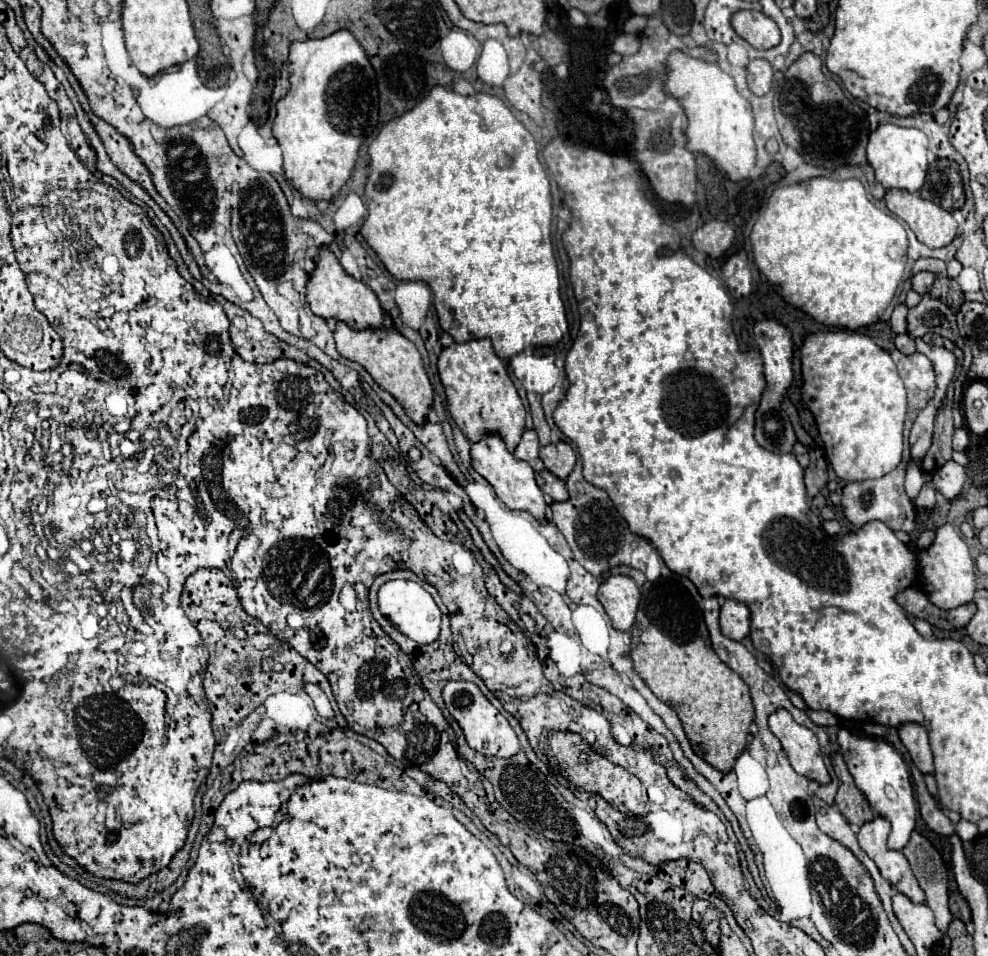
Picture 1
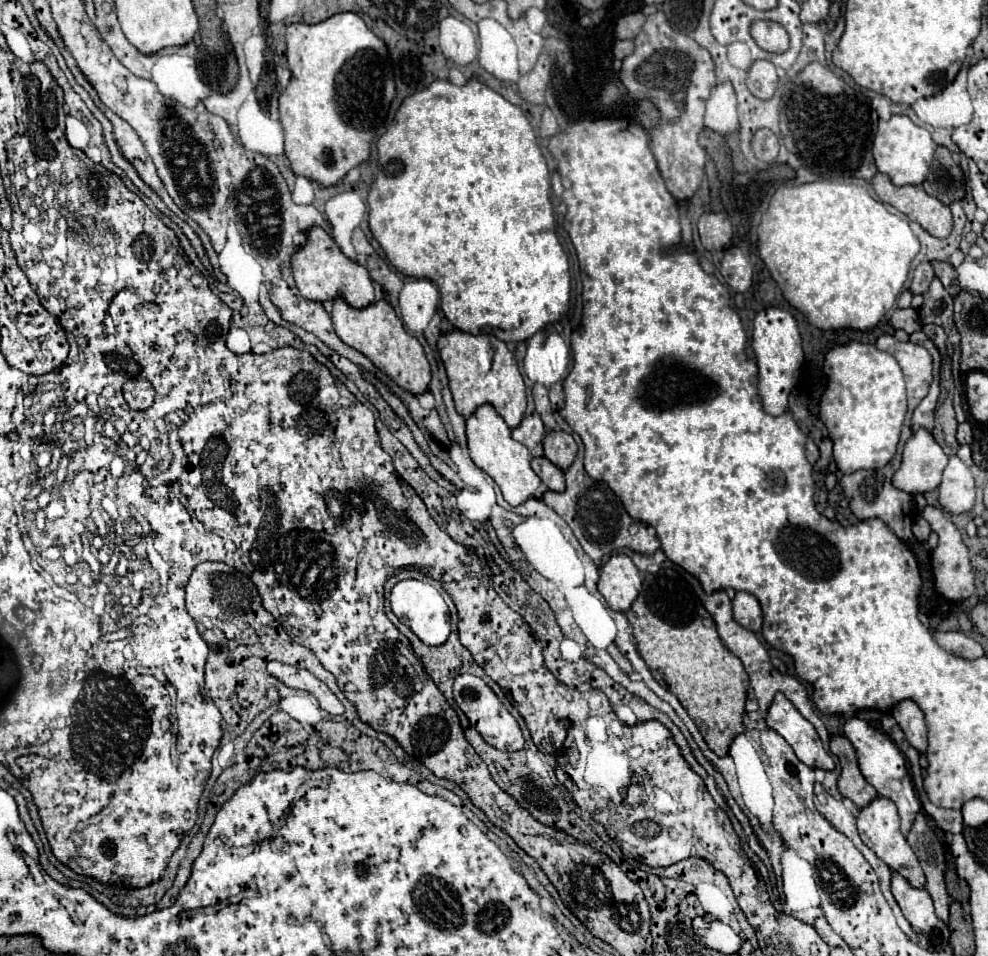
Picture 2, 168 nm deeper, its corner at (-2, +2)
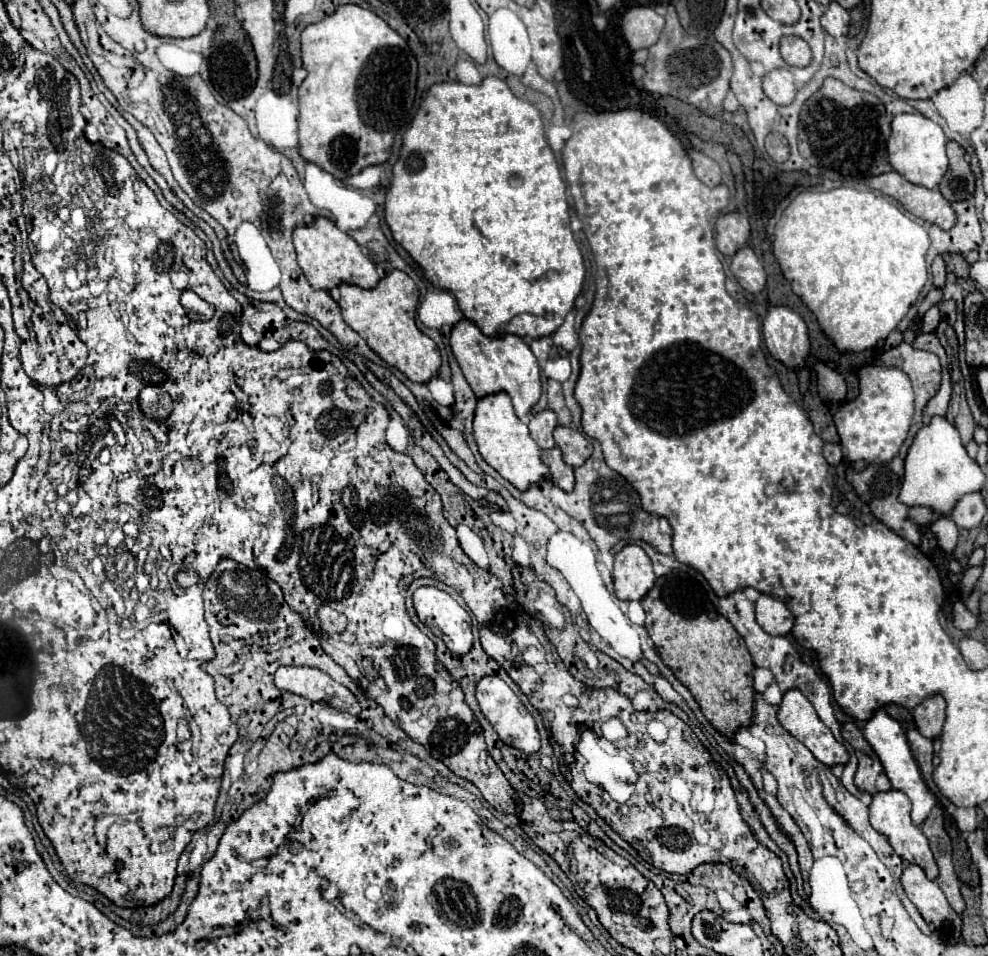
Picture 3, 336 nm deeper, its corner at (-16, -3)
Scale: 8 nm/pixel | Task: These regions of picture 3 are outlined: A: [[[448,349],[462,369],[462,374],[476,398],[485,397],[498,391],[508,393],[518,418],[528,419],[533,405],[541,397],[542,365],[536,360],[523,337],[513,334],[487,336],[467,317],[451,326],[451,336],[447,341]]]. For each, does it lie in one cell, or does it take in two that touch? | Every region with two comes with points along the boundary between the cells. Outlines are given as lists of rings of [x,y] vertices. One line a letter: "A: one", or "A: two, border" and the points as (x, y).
A: one

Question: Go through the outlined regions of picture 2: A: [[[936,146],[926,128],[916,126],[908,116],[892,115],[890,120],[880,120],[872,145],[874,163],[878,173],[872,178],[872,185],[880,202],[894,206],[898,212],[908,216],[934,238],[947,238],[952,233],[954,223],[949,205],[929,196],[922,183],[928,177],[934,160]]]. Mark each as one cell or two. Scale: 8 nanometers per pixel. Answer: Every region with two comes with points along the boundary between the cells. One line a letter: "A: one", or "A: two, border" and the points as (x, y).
A: two, border (878, 172), (884, 173), (896, 185), (920, 186)

